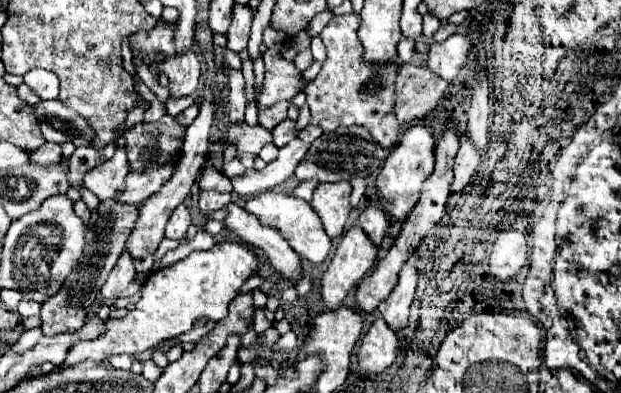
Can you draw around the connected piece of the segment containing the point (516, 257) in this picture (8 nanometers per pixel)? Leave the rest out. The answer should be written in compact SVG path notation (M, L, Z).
M500 232L490 254L490 274L498 280L512 280L526 264L526 236L520 232Z

